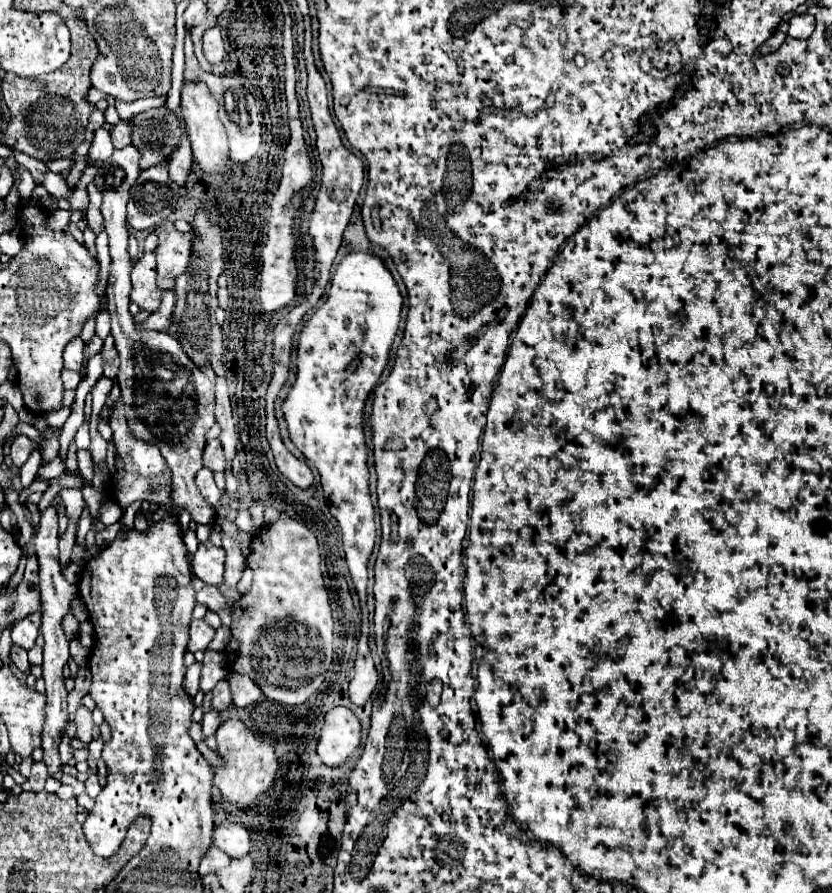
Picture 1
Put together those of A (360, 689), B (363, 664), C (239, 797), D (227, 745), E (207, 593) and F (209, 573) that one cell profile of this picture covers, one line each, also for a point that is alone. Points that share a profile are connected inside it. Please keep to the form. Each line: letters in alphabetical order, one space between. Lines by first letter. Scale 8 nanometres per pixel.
A B
C D
E
F

